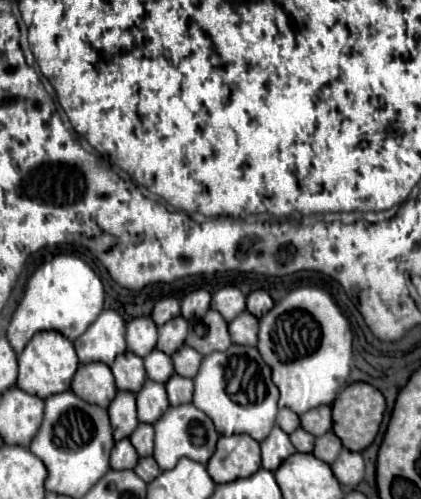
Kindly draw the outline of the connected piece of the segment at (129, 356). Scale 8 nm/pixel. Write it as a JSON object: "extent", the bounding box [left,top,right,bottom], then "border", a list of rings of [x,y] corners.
{"extent":[112,351,146,393],"border":[[[126,351],[118,355],[118,359],[112,365],[112,375],[116,379],[116,387],[120,391],[130,391],[138,393],[146,381],[146,371],[144,371],[144,361],[142,357]]]}

